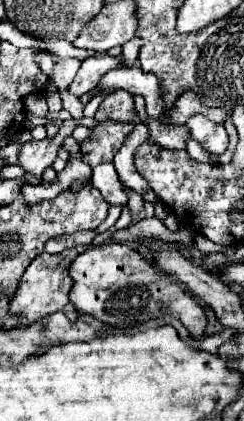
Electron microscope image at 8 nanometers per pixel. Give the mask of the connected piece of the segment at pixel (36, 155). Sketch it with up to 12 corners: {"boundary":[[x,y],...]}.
{"boundary":[[77,120],[61,124],[53,140],[21,144],[17,166],[41,178],[53,164],[63,138],[75,130]]}

